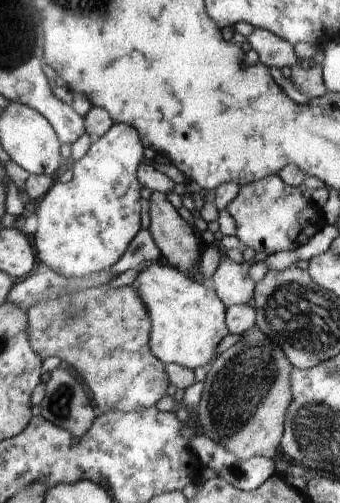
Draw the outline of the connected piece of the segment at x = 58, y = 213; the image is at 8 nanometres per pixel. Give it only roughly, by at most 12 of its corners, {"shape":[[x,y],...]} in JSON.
{"shape":[[114,123],[36,212],[40,264],[78,282],[140,230],[144,146]]}

